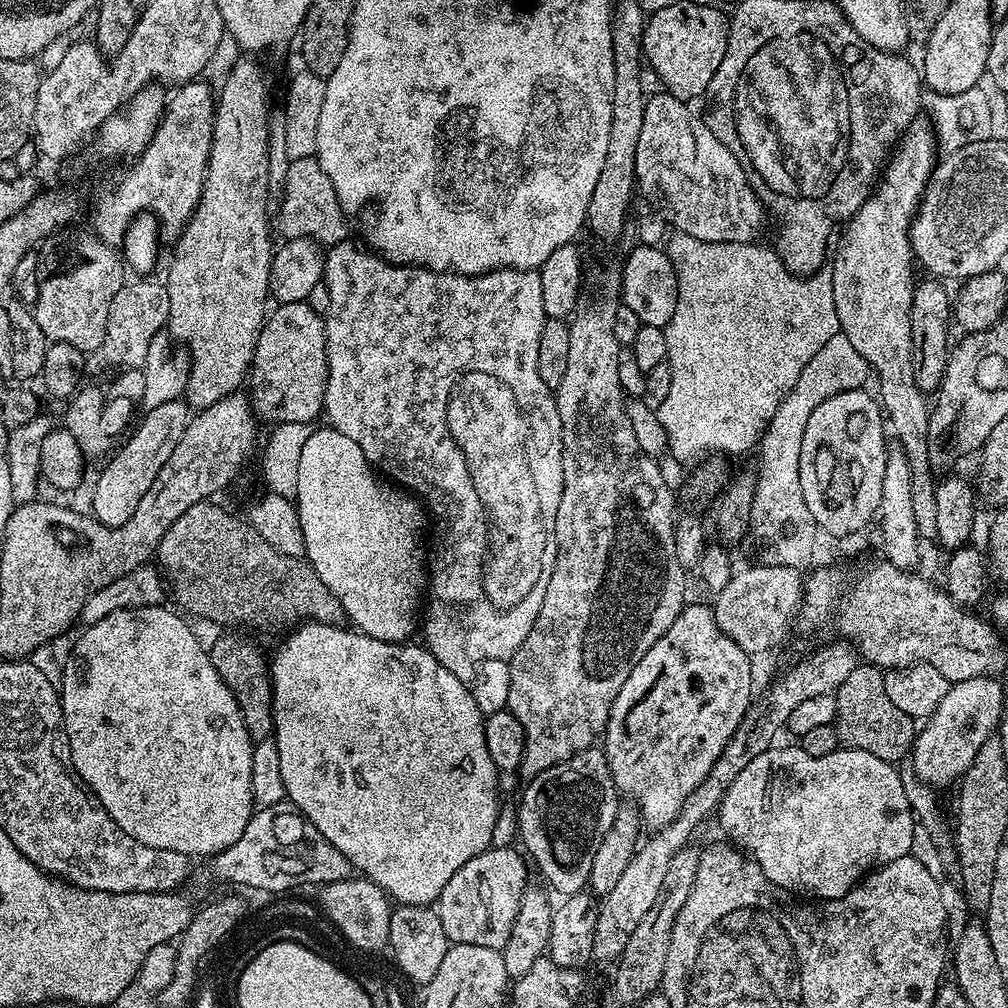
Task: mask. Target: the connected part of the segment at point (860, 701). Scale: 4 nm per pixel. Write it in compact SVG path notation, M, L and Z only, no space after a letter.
M867 662L857 663L854 670L850 670L846 682L836 693L836 733L840 736L843 747L854 750L866 750L866 754L874 754L874 758L882 758L889 762L899 762L909 755L913 744L916 743L916 733L918 731L917 721L910 715L905 714L886 694L886 682L884 672L876 665Z

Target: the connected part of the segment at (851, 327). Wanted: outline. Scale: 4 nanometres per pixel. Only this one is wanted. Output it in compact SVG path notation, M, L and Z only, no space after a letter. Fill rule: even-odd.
M917 118L913 120L908 131L904 133L900 138L900 143L896 145L891 157L890 163L887 168L883 171L883 174L879 177L878 183L872 190L872 195L869 196L866 203L862 205L856 213L846 221L843 225L842 231L839 233L840 245L835 245L834 255L831 257L832 265L830 265L830 271L832 273L832 281L834 282L834 310L838 310L838 322L840 323L840 332L843 333L846 338L850 340L852 346L858 353L861 354L862 358L866 360L874 376L880 379L880 392L878 391L878 400L882 405L882 411L886 417L887 423L896 431L899 445L903 448L906 458L910 462L910 472L914 478L914 522L918 522L918 534L920 535L921 541L930 542L936 540L938 534L938 502L936 501L936 485L938 483L937 477L932 477L934 473L933 462L930 458L930 450L928 449L928 413L930 411L929 401L926 399L926 394L918 386L918 382L914 378L914 362L916 357L912 350L912 334L911 334L911 298L914 287L914 279L912 280L912 264L914 268L914 257L912 255L912 240L908 237L908 232L912 228L912 219L916 216L916 211L920 208L920 201L924 199L924 192L928 189L928 181L931 180L933 173L936 170L938 163L938 155L936 156L936 150L938 151L938 143L933 125L925 122L923 119Z

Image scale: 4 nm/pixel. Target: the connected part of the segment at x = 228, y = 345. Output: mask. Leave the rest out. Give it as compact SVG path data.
M252 58L249 64L243 64L236 60L232 64L232 69L228 72L228 88L218 92L218 111L212 117L212 155L210 157L210 167L204 175L204 195L196 207L196 215L188 220L187 227L180 233L175 241L176 249L172 252L172 265L168 268L168 278L166 285L170 296L170 336L173 341L185 340L188 343L187 351L190 353L190 371L188 373L188 386L186 400L193 409L199 410L226 398L232 392L241 387L240 383L247 381L252 367L252 351L256 349L256 343L260 337L260 326L262 323L262 312L260 316L260 304L270 300L268 271L270 261L270 248L268 250L268 191L267 182L267 140L268 140L268 115L270 105L266 98L268 84L264 81L262 74L264 68L259 64L259 59Z

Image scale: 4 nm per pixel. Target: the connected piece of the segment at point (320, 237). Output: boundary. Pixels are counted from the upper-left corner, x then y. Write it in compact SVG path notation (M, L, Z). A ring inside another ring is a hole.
M315 156L291 161L279 200L282 237L289 240L310 239L321 246L341 244L343 240L349 239L349 217L338 202L338 194L334 194L334 186L330 183L330 178L326 178L326 170L322 170Z

